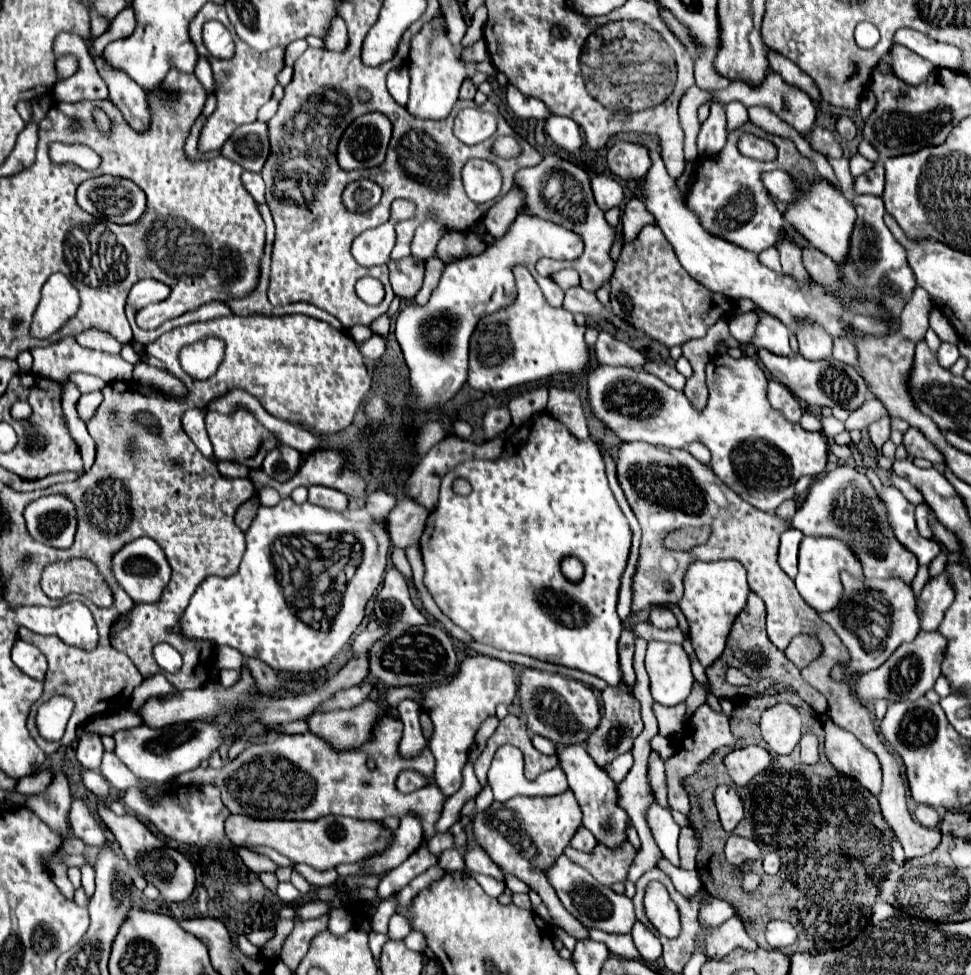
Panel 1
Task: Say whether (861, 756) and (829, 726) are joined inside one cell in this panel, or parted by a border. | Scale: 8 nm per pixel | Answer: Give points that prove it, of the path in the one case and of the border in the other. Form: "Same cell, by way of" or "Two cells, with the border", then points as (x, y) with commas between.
Same cell, by way of (845, 744)

